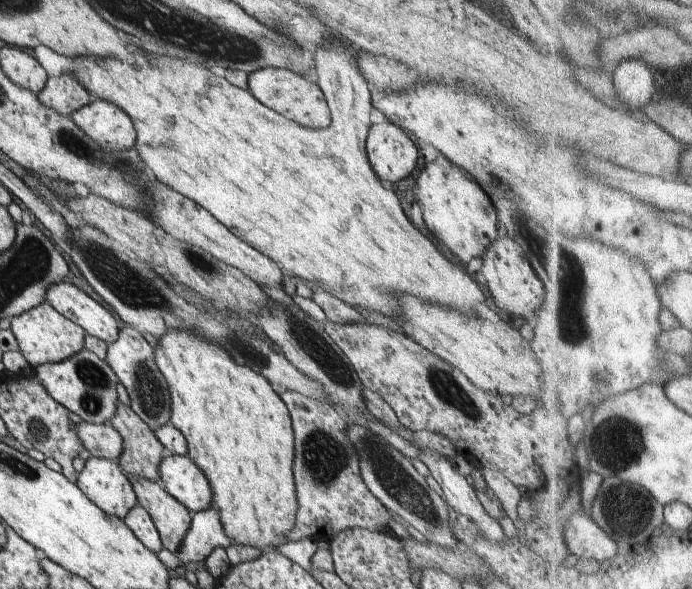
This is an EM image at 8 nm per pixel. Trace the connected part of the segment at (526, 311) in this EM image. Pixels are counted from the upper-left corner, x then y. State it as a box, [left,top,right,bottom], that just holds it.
[480,236,545,321]

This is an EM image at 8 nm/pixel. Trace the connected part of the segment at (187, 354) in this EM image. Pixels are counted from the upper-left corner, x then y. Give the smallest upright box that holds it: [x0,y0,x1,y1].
[155,331,298,550]

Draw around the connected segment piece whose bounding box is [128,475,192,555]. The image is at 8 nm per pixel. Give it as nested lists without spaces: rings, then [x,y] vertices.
[[[134,475],[128,476],[128,480],[133,486],[137,504],[151,516],[163,548],[175,555],[190,528],[192,513],[160,483]]]

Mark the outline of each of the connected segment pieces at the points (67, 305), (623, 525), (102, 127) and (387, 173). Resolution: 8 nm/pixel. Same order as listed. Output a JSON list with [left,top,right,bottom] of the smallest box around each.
[[45,282,118,345],[591,475,666,546],[70,99,135,151],[366,121,418,184]]

